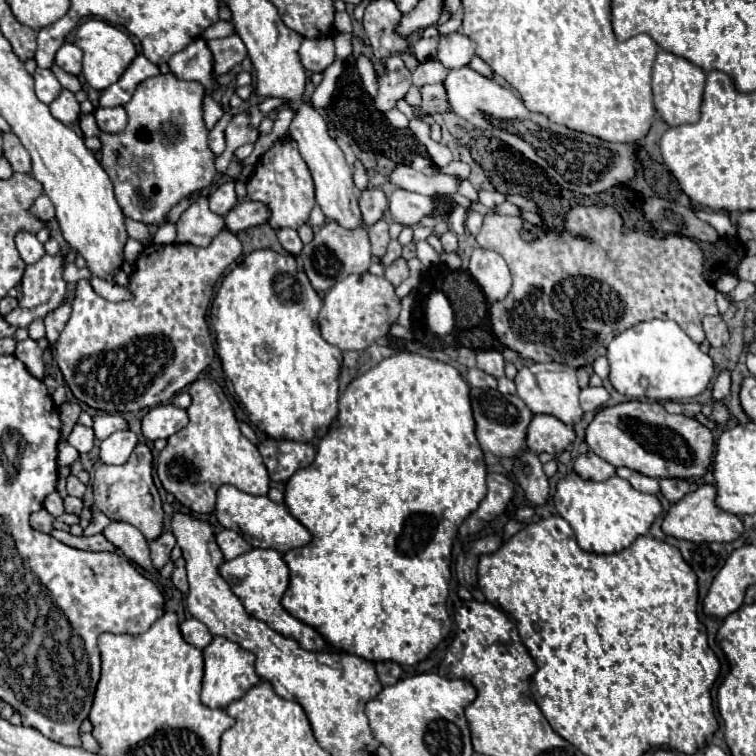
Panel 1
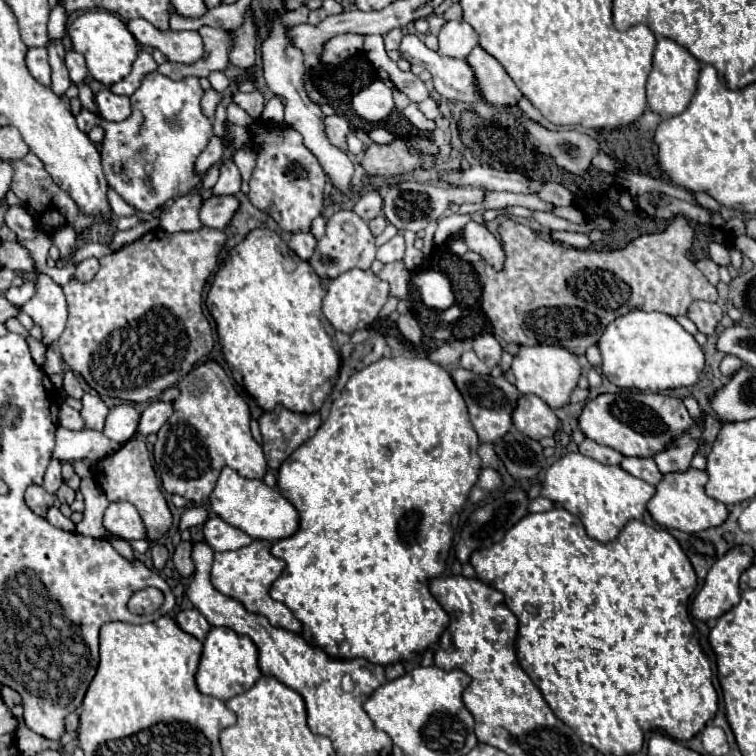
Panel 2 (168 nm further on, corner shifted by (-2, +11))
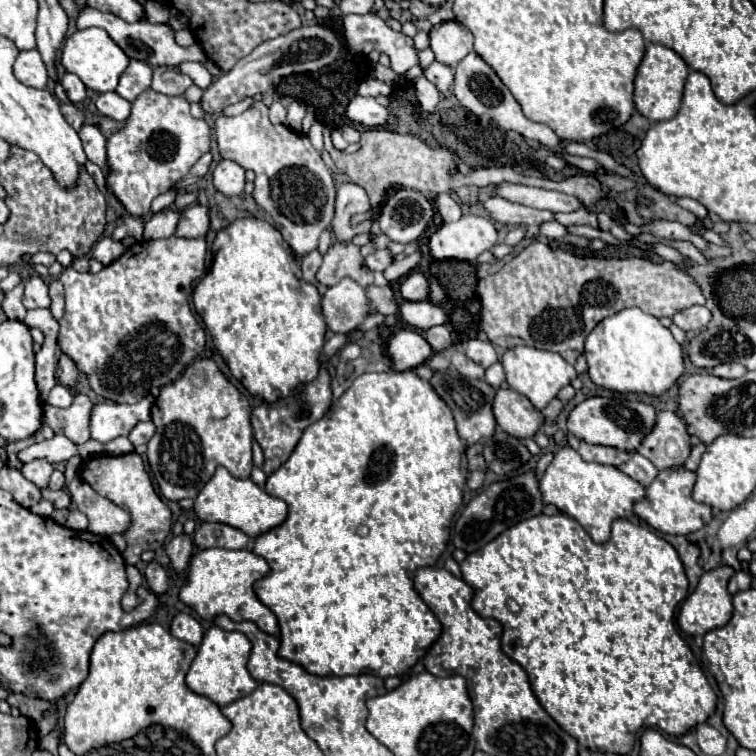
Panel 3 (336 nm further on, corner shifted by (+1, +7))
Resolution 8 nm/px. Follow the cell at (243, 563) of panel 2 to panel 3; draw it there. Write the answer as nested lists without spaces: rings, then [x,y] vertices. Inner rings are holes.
[[[208,548],[198,550],[190,560],[190,570],[186,576],[186,584],[180,588],[180,600],[198,612],[204,620],[212,622],[214,616],[226,614],[234,622],[250,620],[262,628],[262,632],[270,636],[278,636],[278,620],[254,594],[254,582],[270,572],[270,566],[260,556],[250,550],[224,550],[224,548]]]

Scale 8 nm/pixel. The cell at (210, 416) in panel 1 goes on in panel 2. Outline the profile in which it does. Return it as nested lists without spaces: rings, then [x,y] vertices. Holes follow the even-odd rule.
[[[207,360],[193,368],[179,382],[179,398],[173,402],[173,416],[161,426],[155,442],[155,462],[161,472],[161,484],[169,494],[179,494],[189,502],[205,502],[219,478],[221,468],[229,466],[245,478],[263,480],[267,460],[263,448],[253,440],[249,430],[249,406],[233,388],[225,370]]]

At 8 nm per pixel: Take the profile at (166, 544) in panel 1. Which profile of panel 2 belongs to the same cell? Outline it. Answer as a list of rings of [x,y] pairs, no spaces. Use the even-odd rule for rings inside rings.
[[[153,544],[151,546],[151,556],[153,556],[153,566],[157,570],[161,570],[165,566],[167,558],[169,558],[169,552],[167,552],[167,548],[163,544]]]

